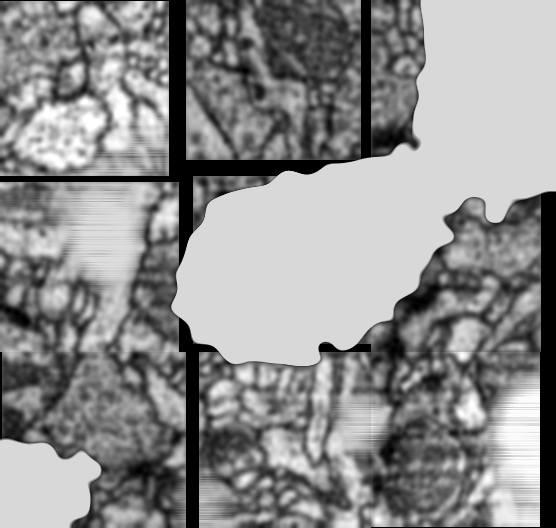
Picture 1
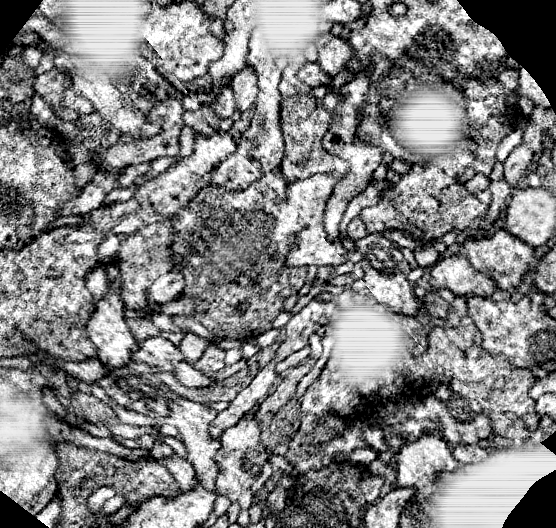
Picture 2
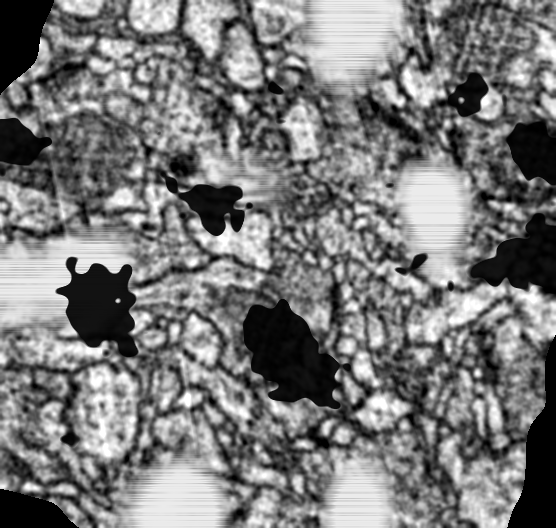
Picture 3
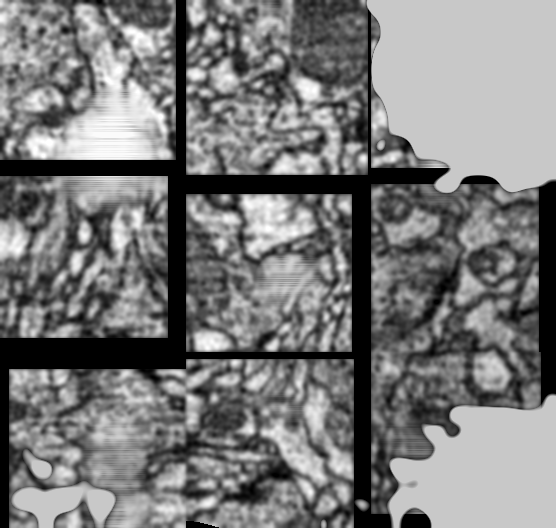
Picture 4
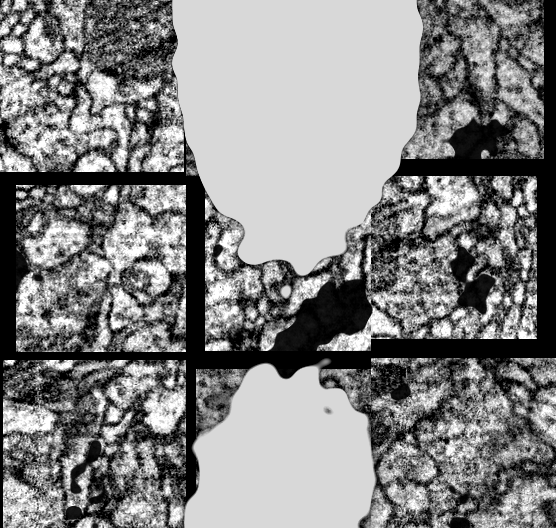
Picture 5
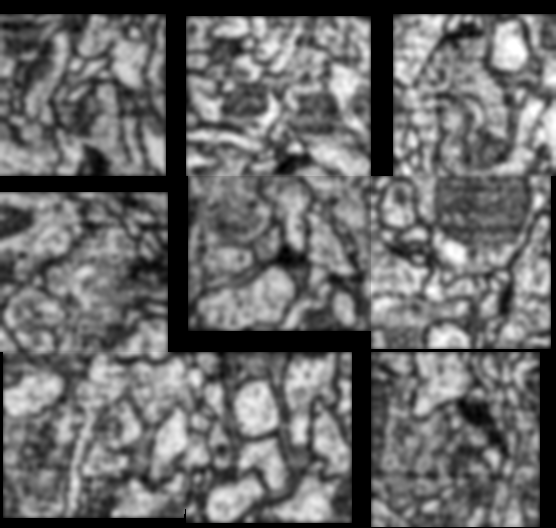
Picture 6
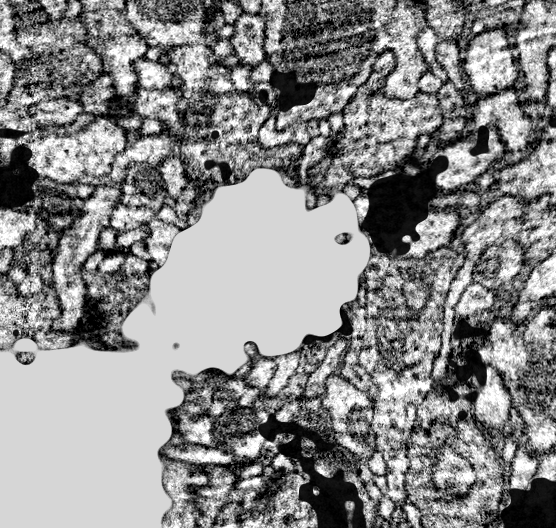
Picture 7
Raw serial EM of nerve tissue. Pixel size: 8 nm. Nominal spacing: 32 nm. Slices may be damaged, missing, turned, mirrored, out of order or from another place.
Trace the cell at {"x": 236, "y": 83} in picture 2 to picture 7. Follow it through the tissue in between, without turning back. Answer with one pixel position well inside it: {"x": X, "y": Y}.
{"x": 171, "y": 170}

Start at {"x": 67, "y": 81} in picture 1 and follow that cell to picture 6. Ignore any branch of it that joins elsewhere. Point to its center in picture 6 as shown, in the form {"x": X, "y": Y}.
{"x": 269, "y": 248}

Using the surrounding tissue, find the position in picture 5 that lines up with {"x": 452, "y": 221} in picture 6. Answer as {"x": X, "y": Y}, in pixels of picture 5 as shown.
{"x": 100, "y": 52}

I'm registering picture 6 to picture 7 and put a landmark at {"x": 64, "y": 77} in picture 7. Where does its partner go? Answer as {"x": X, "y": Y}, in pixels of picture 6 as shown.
{"x": 237, "y": 227}

